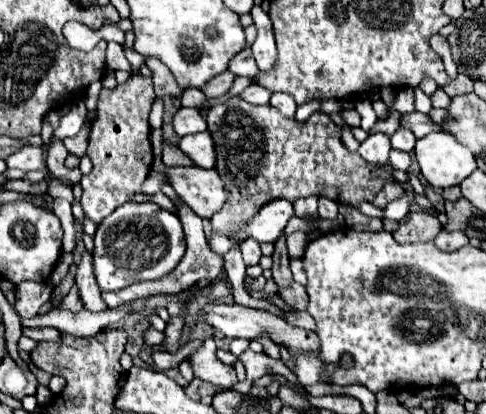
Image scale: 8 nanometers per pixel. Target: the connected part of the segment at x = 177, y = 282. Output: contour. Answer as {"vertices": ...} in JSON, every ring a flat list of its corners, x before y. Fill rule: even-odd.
{"vertices":[[180,206,180,208,178,208,178,216,180,216,180,222,182,222,184,234,186,234,186,254,184,254,182,262,174,268,174,272,170,272,168,276,164,276,164,278,160,278,160,280,140,282,140,284,132,284,132,286,128,286,128,288,122,288,120,292,116,292,120,300,132,302,132,300,138,300,138,298,152,296,152,294,156,294,156,292,162,292,162,294,178,294,178,292,190,288,190,286,194,284,194,280,202,280,202,278,216,280,216,276,222,272,224,260,210,252,208,242,206,242,206,236,204,236,204,230,202,230,202,218,196,216,188,206]]}

